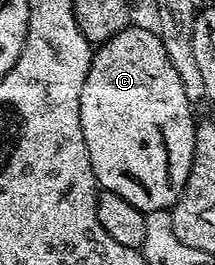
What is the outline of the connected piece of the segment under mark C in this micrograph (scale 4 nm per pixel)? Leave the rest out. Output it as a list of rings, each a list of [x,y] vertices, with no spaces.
[[[129,24],[109,42],[101,42],[95,47],[90,72],[82,84],[82,136],[86,140],[86,152],[90,156],[99,189],[122,196],[122,200],[134,204],[134,208],[138,208],[144,215],[159,210],[171,211],[186,184],[186,176],[190,176],[190,164],[194,156],[194,106],[188,101],[182,88],[181,71],[176,71],[171,57],[173,55],[162,44],[155,29],[143,30],[136,24]]]

